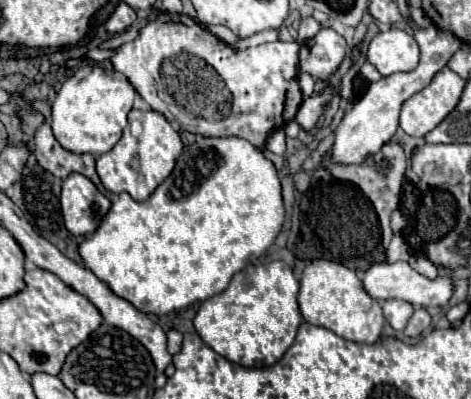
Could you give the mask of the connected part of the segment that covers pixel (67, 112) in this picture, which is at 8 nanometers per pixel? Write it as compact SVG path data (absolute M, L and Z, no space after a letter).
M84 63L62 85L52 103L52 131L58 143L72 153L100 155L110 151L122 135L128 111L132 109L136 89L122 75L108 75L100 65Z

